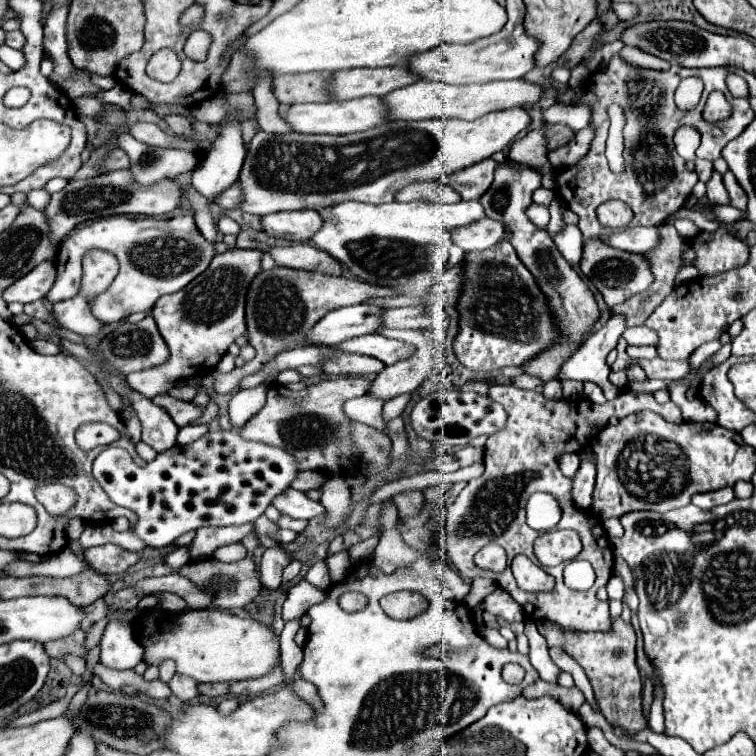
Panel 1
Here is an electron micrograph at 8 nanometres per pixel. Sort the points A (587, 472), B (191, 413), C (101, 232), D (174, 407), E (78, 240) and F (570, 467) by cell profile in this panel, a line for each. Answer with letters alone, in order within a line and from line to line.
A
B D
C E
F

